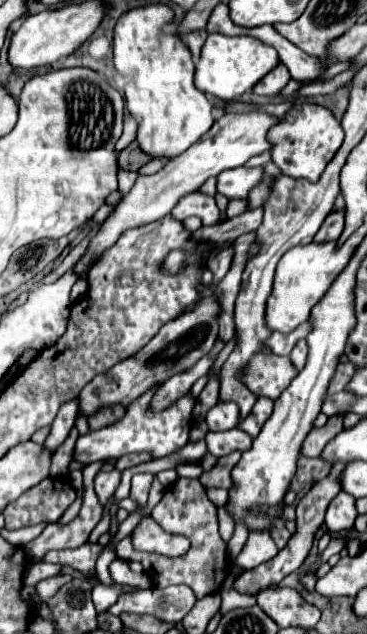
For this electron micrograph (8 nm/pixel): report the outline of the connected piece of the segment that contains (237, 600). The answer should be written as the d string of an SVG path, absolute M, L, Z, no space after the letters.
M222 590L222 606L220 606L220 614L226 614L226 610L234 610L234 608L242 608L242 606L252 606L252 596L242 596L240 592L232 590Z

